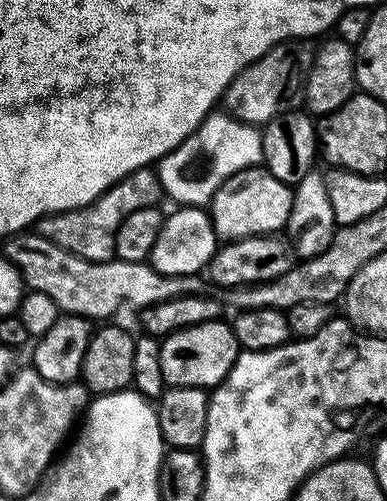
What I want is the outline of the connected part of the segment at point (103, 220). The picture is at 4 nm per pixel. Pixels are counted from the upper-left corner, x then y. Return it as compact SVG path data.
M152 166L140 167L108 187L95 202L88 203L86 207L46 215L36 224L35 231L47 241L59 245L59 249L67 249L92 263L105 263L115 256L115 237L119 233L119 225L123 225L123 221L131 217L135 209L158 206L162 202L160 199L163 199L163 192L156 170Z

